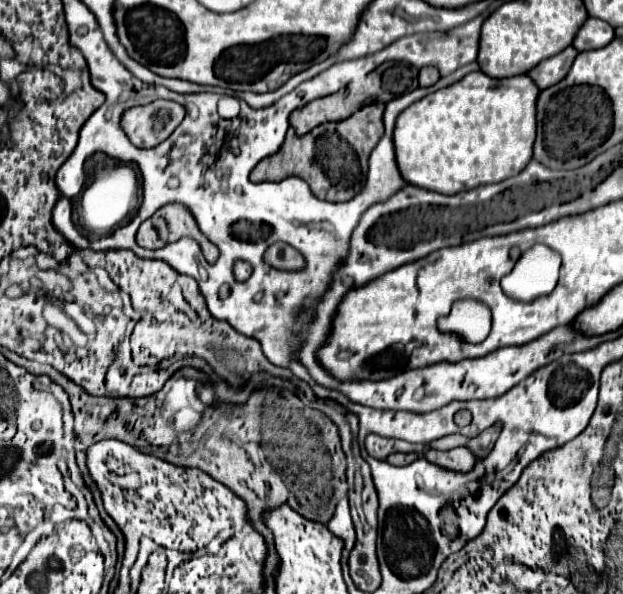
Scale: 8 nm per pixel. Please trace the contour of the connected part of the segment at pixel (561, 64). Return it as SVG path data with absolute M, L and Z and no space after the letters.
M568 47L562 53L546 59L546 61L542 61L528 75L534 77L534 83L540 89L546 89L546 87L550 87L550 85L554 85L554 83L558 83L558 81L562 81L566 77L566 73L570 71L576 55L578 55L578 51L574 47Z

